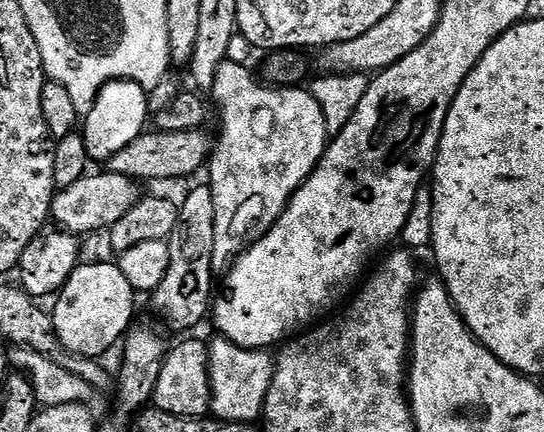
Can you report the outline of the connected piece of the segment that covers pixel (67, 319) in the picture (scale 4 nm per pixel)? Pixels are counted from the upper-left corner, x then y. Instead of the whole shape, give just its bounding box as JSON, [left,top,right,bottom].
[51,262,133,359]

